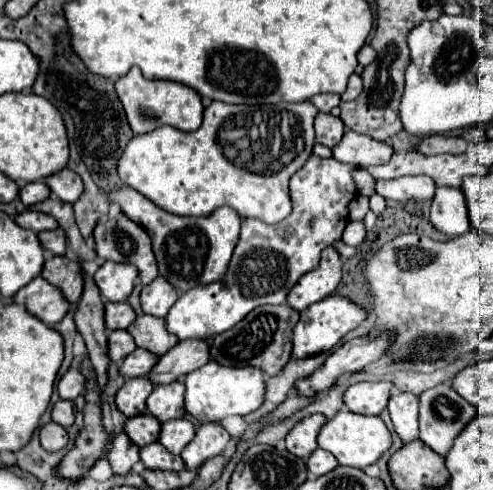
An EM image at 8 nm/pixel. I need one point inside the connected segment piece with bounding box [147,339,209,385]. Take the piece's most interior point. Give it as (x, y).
(190, 354)

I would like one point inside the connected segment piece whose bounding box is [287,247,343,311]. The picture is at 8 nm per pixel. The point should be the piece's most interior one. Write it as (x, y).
(317, 284)

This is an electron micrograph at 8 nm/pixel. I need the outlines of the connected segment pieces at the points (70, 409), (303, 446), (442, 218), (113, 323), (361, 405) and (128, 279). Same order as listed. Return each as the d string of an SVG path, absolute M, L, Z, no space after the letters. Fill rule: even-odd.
M57 401L53 411L51 411L51 417L55 423L63 425L63 427L69 427L75 423L75 403L73 401Z
M309 415L303 421L299 421L285 439L287 449L297 457L307 459L317 449L317 435L323 423L325 423L325 415Z
M439 187L431 203L431 223L437 231L455 237L471 229L465 197L461 189Z
M105 303L105 325L107 329L127 329L135 319L135 311L129 303Z
M377 381L377 383L355 383L345 391L345 405L355 411L355 413L363 413L363 415L379 415L389 401L393 383L391 381Z
M105 261L93 275L105 301L127 301L135 287L137 269L131 263Z

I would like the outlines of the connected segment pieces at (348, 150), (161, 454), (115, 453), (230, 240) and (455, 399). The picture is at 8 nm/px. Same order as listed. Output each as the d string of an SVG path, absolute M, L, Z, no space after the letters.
M347 131L343 139L333 147L333 157L351 165L383 165L391 159L393 147L389 143L381 143L369 139L367 135L355 135L355 131Z
M151 443L149 447L141 447L141 461L147 469L167 469L167 471L181 471L185 469L185 461L179 455L169 455L161 443Z
M123 431L113 435L113 449L109 453L113 473L127 473L137 461L139 461L139 447L133 447L133 443L129 443L129 435L123 435Z
M123 187L121 191L109 193L113 203L119 203L121 209L135 221L145 227L153 241L153 251L159 265L159 275L165 277L177 291L189 291L201 283L219 281L229 265L231 253L239 239L241 217L231 207L219 207L209 219L181 219L179 215L169 215L161 211L155 203L149 203L145 195Z
M441 383L421 393L419 401L421 401L419 403L419 429L421 429L419 439L427 443L433 451L437 451L439 455L447 455L447 451L453 445L453 439L477 415L477 409L473 409L471 403L465 403L465 399L461 399L461 395L457 395L457 391L453 391L449 383Z

